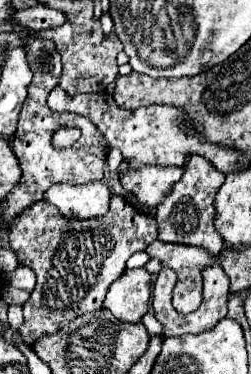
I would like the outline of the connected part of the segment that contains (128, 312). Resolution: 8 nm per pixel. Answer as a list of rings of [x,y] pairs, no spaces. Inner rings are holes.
[[[145,268],[123,272],[111,286],[105,298],[105,308],[121,322],[139,322],[149,310],[151,274]]]

